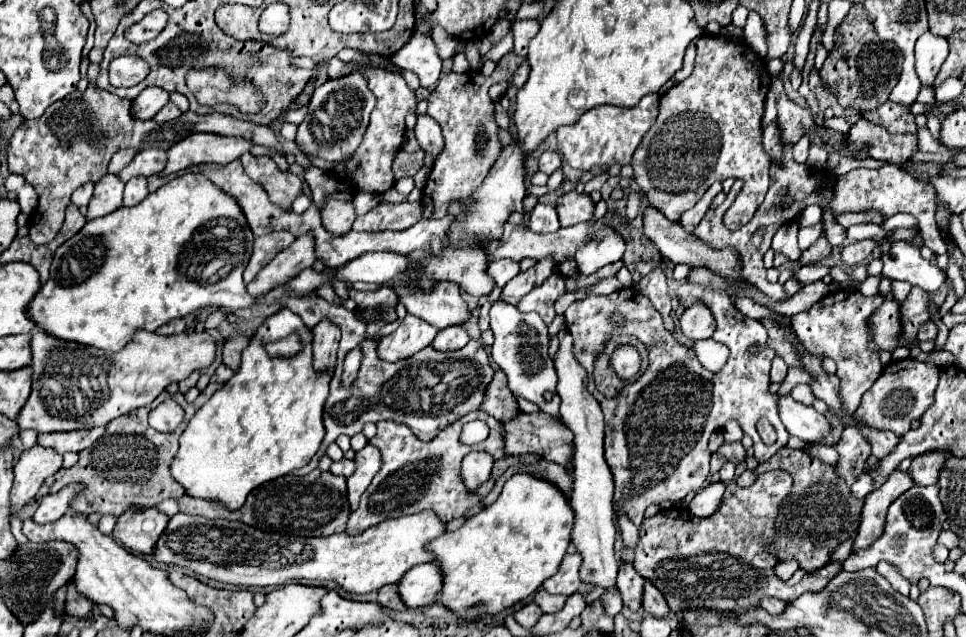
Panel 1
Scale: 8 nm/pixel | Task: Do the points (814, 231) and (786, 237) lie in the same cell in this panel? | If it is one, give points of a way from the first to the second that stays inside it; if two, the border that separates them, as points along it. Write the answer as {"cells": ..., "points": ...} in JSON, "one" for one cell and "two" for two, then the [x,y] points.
{"cells":"two","points":[[799,228],[797,241],[800,245],[800,248],[803,251]]}

